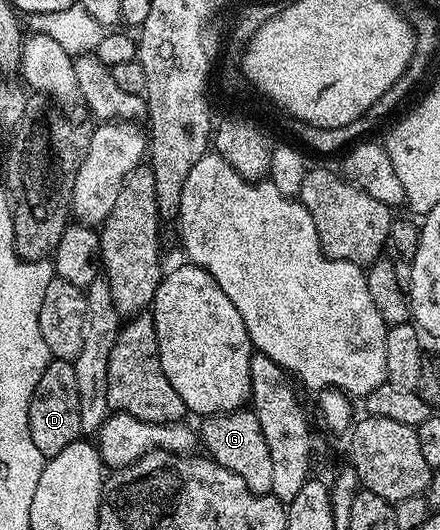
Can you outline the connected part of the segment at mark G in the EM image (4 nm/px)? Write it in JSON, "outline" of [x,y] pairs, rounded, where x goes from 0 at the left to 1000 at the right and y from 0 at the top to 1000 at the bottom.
{"outline":[[[573,770],[530,772],[523,779],[480,779],[464,789],[452,809],[452,832],[466,838],[464,853],[491,877],[516,881],[516,889],[534,889],[552,911],[575,930],[618,932],[616,919],[616,843],[607,843],[607,828],[598,828],[598,813],[589,806],[589,791]]]}

